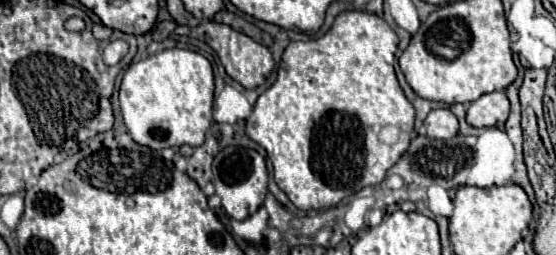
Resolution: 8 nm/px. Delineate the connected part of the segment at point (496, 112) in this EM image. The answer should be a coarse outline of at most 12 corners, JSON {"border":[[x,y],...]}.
{"border":[[505,91],[481,95],[467,109],[473,127],[503,125],[509,115]]}

